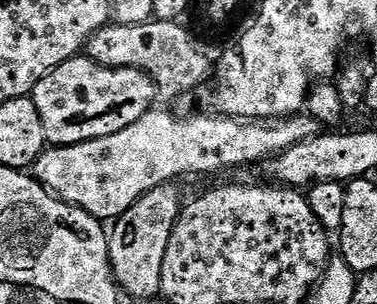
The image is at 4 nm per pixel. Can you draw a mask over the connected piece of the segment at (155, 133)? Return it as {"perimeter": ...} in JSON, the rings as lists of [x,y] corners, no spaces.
{"perimeter":[[[152,109],[133,121],[133,125],[121,129],[121,133],[84,143],[48,146],[34,160],[33,167],[36,167],[34,170],[38,178],[64,198],[104,216],[118,217],[141,197],[145,197],[145,193],[157,189],[162,183],[178,180],[178,175],[183,175],[186,171],[219,171],[222,167],[251,163],[265,155],[273,157],[301,141],[313,138],[321,131],[318,123],[320,120],[311,113],[288,115],[286,119],[243,119],[237,115],[214,114],[191,115],[188,119],[182,119],[171,111]]]}

